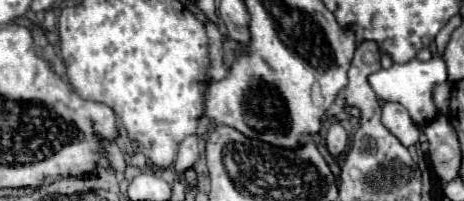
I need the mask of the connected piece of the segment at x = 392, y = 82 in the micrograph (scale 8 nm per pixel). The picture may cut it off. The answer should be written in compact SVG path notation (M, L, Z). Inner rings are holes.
M435 57L435 59L429 59L429 61L413 59L405 65L393 63L389 69L379 69L377 73L373 73L369 77L369 83L371 83L373 91L377 93L379 101L383 101L383 103L385 101L401 103L409 111L413 121L421 127L425 127L437 115L437 109L431 101L431 91L437 83L443 83L443 81L447 81L447 67L445 67L445 61L441 57Z

